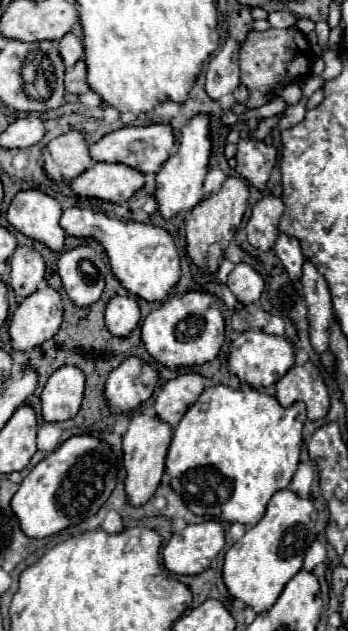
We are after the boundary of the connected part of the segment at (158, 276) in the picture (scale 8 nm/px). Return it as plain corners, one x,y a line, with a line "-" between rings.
71,206
71,208
65,208
61,214
61,228
69,236
81,236
81,238
91,236
99,240
109,256
113,274
121,280
121,284
129,292
137,294
139,298
145,298
149,302
163,300
175,288
181,276
181,268
179,268
181,260
179,260
179,252
175,248
173,236
161,226
151,226
145,222
131,222
131,220
123,222
103,212

